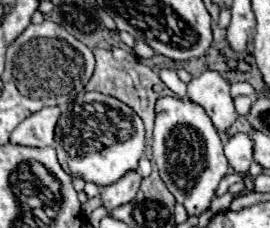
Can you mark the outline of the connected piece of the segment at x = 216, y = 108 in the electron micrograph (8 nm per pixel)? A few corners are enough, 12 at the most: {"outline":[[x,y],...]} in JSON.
{"outline":[[216,71],[188,83],[188,99],[218,133],[238,119],[230,85]]}

